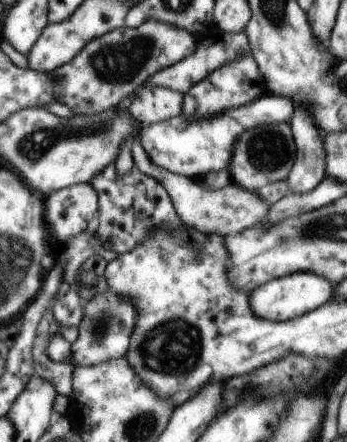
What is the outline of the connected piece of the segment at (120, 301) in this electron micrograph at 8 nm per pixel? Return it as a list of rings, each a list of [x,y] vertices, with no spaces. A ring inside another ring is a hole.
[[[108,287],[97,293],[93,299],[90,295],[84,300],[83,319],[78,327],[78,337],[70,345],[67,362],[73,367],[91,367],[109,363],[111,359],[119,359],[127,353],[131,344],[131,335],[137,321],[137,309],[129,297],[117,295]],[[91,299],[91,301],[89,301]]]

